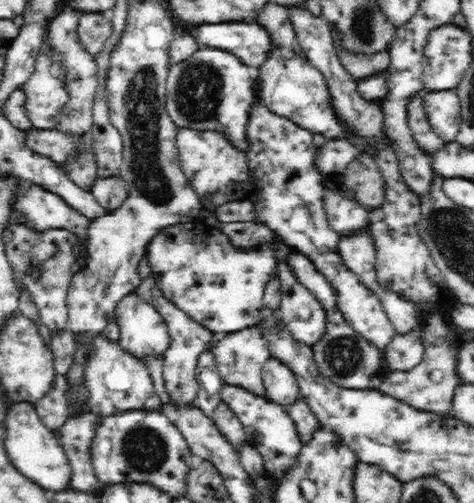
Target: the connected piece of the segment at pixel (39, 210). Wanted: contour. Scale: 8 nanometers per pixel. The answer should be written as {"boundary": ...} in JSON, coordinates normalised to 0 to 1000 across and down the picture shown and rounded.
{"boundary":[[[72,364],[57,366],[46,392],[36,400],[34,431],[42,425],[59,431],[61,447],[74,451],[76,455],[97,455],[97,451],[131,451],[154,459],[160,469],[167,473],[167,493],[160,503],[158,519],[154,525],[154,535],[158,539],[177,539],[179,531],[190,519],[188,513],[188,451],[192,445],[192,435],[173,427],[160,414],[150,410],[141,400],[135,400],[118,384],[110,384],[101,376],[93,376],[82,368]]]}

